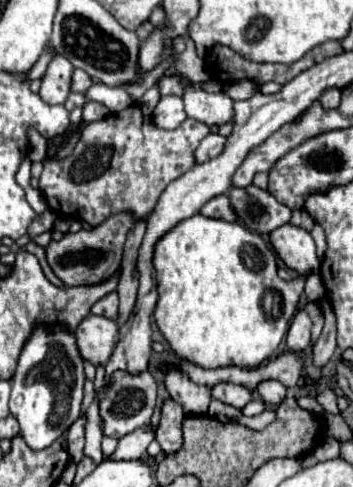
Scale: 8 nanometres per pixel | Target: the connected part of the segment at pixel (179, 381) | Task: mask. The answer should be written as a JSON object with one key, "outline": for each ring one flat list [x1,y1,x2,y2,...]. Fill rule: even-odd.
{"outline":[[170,369,166,373,166,389,174,401,184,407,186,415,206,415,210,405,210,391,202,385,192,383,178,369]]}

